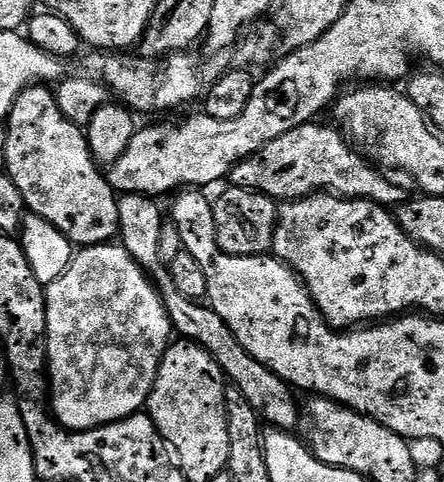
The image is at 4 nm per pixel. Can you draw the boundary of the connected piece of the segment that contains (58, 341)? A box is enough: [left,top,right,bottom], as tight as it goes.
[45,245,172,431]

